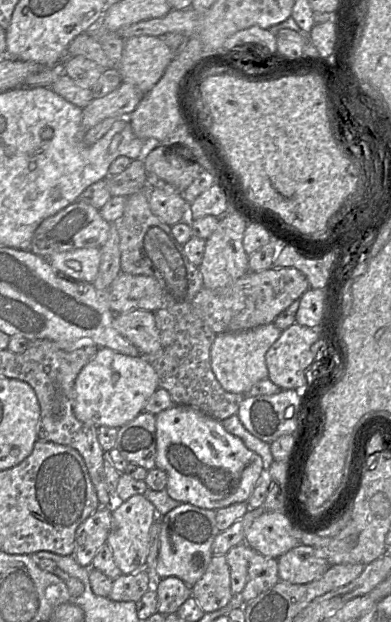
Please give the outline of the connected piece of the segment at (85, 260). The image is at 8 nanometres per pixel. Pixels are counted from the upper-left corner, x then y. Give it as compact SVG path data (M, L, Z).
M81 248L56 253L48 260L56 271L73 281L92 283L99 271L101 252L99 248Z

